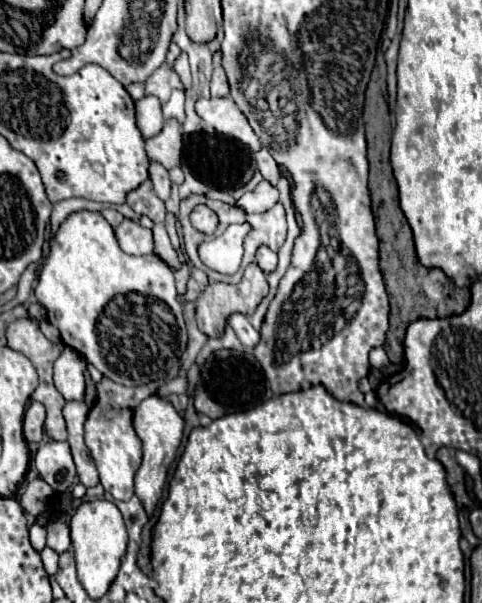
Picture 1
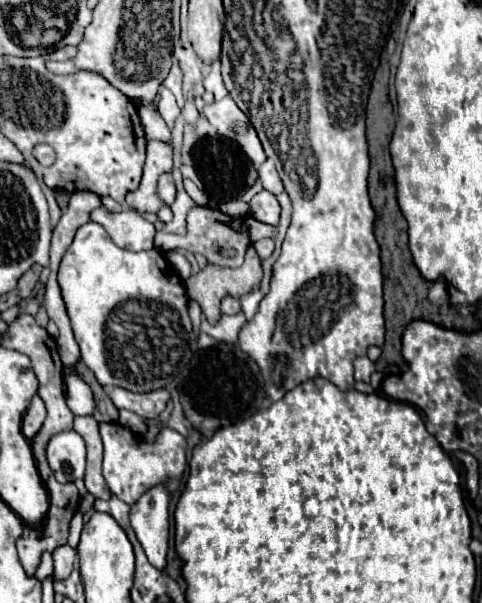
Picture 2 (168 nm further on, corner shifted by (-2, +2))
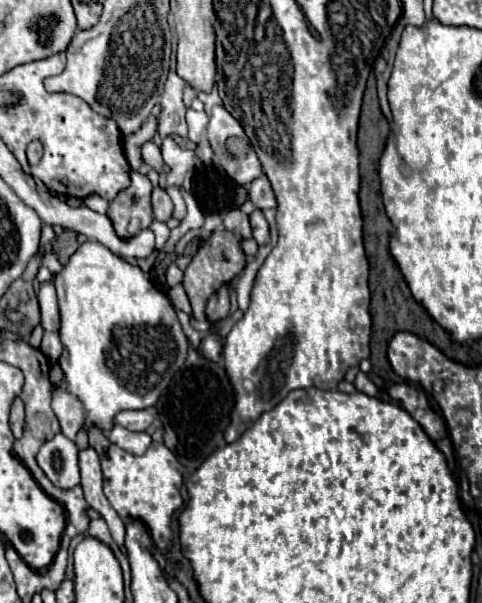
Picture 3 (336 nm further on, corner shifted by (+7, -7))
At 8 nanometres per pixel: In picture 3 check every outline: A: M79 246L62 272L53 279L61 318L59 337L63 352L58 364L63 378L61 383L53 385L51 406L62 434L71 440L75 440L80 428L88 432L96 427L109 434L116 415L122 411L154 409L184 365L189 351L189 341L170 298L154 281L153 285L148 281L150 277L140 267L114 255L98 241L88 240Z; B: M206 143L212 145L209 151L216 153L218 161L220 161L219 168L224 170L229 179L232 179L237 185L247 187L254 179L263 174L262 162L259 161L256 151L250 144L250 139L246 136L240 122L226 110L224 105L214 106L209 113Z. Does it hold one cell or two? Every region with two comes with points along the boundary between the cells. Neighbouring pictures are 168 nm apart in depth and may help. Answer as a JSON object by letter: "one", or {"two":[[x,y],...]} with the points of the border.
{"A":{"two":[[53,390],[55,388],[62,388],[72,393],[79,400],[84,414],[82,427]]},"B":"one"}

